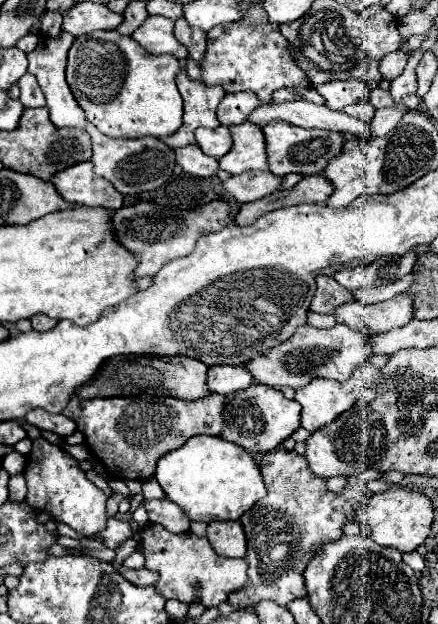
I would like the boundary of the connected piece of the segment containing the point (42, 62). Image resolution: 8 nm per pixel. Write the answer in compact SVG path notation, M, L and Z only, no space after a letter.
M64 31L60 33L58 39L50 39L50 37L42 35L38 47L36 47L32 53L28 53L28 71L36 75L38 85L40 85L40 89L42 89L44 97L46 97L46 109L48 109L48 113L50 113L50 121L52 121L56 127L60 127L60 129L62 129L62 127L86 129L86 115L84 115L84 111L78 107L74 95L70 93L70 87L68 87L66 75L64 75L64 71L66 71L66 53L68 53L72 41L74 41L74 37L68 35L68 33L64 33Z

